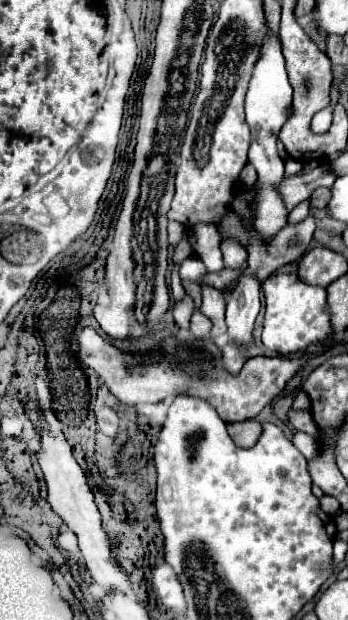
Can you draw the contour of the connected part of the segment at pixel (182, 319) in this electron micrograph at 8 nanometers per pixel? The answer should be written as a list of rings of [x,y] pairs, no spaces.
[[[186,293],[186,295],[182,297],[182,301],[178,301],[178,303],[174,305],[174,321],[176,321],[178,327],[188,329],[188,319],[190,319],[192,311],[194,311],[194,301],[192,301],[192,297]]]

